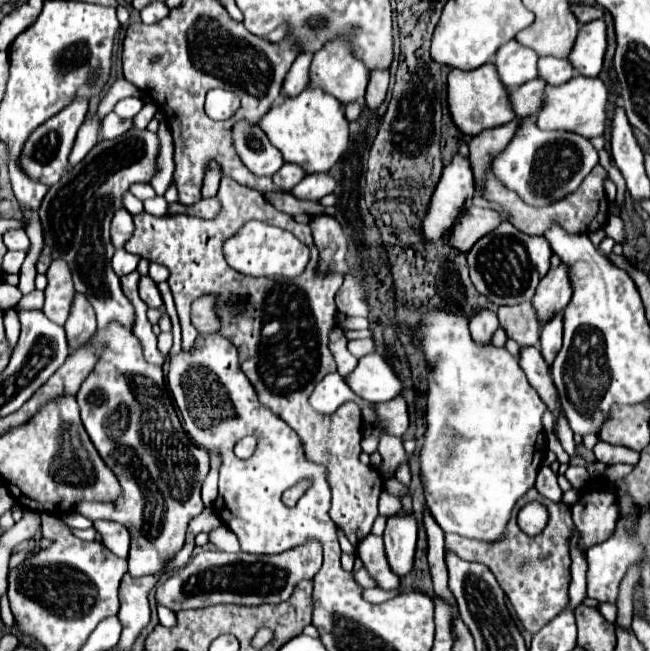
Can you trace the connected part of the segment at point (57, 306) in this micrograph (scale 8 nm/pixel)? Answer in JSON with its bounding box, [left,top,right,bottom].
[42,259,76,325]

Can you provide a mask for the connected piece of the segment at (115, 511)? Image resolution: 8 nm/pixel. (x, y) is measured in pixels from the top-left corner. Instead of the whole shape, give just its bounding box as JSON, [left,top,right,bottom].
[76,323,210,577]

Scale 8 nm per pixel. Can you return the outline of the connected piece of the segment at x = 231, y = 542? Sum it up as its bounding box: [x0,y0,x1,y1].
[210,529,240,553]

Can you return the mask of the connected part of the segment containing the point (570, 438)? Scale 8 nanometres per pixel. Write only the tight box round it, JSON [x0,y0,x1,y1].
[556,409,576,457]

